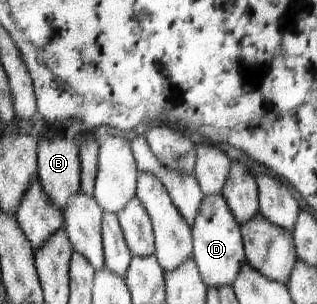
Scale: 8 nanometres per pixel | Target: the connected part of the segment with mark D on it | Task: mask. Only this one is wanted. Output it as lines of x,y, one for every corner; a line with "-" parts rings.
222,195
204,196
199,212
190,226
192,232
192,259
207,288
232,286
241,265
246,262
240,224

